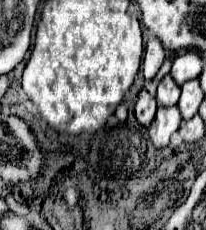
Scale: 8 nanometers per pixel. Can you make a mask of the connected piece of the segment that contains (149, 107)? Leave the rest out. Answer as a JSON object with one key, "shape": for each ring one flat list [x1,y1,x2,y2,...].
{"shape":[[141,89,139,93,139,101,137,101,137,107,135,107,135,117,141,125,149,125,155,117,155,109,157,109,157,101,155,97,151,97,145,89]]}

